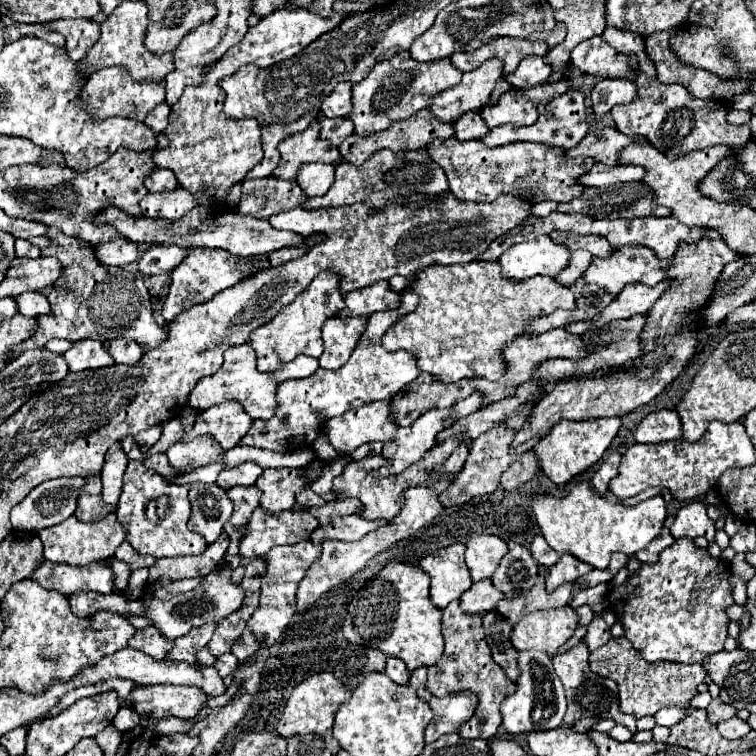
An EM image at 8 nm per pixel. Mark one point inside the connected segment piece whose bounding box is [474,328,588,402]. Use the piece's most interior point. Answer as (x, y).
(525, 355)

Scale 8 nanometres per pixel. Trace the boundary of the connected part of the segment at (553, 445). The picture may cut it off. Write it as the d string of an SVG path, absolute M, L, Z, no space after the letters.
M602 418L602 420L588 420L588 422L574 422L574 420L562 420L558 422L546 438L542 438L534 446L534 454L538 458L538 464L542 472L560 488L564 488L574 476L588 470L592 464L596 464L606 448L612 444L612 438L616 436L620 428L620 418Z

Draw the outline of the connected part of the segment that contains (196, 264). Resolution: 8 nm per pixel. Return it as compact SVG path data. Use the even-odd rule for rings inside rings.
M188 250L186 258L180 262L180 266L172 272L172 284L170 284L170 292L166 296L166 302L162 306L162 316L166 320L166 324L174 322L176 316L196 304L208 302L212 300L220 290L232 288L238 282L242 282L244 278L254 276L262 266L258 260L252 262L252 266L242 272L240 270L240 256L232 256L226 250Z

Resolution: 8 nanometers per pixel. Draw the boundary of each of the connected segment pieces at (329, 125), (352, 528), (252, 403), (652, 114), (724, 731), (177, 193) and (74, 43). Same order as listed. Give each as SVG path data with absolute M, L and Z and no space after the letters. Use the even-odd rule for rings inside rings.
M320 116L318 120L320 120L320 124L322 124L320 136L326 136L334 148L338 148L338 146L352 134L352 122L348 122L346 118L328 120L328 118Z
M342 516L334 518L328 526L320 526L312 532L312 542L322 544L324 540L360 540L370 530L376 530L378 522L364 520L362 516Z
M248 342L244 346L232 346L230 350L224 352L224 364L220 368L220 372L216 372L214 376L202 378L192 394L188 396L188 404L192 408L198 410L208 410L214 404L222 404L226 400L236 400L244 406L244 412L254 418L254 420L270 420L276 414L276 386L290 379L306 378L312 375L319 367L318 359L300 355L292 362L286 364L276 372L262 373L256 370L256 354L252 350L252 346L248 346Z
M608 26L602 34L602 38L624 54L636 54L640 58L640 74L636 78L638 94L630 104L614 106L612 118L616 122L616 128L624 136L642 136L646 138L656 150L666 154L668 158L680 158L684 154L690 154L692 150L704 150L710 146L744 146L748 138L752 136L748 126L732 126L726 122L726 102L722 100L698 100L684 90L680 84L662 84L656 78L654 62L644 52L644 38L640 34L632 34L628 30L618 30L614 26Z
M734 716L734 718L726 720L726 722L720 722L718 724L718 732L728 740L736 740L736 738L746 736L750 732L750 726L748 726L748 722L744 722L744 720Z
M178 188L172 192L156 192L146 194L140 202L142 216L146 218L164 218L176 220L182 218L196 204L196 194L188 194L188 190Z
M54 20L44 26L66 36L68 56L74 62L82 62L88 56L90 46L100 40L100 24L94 20Z

